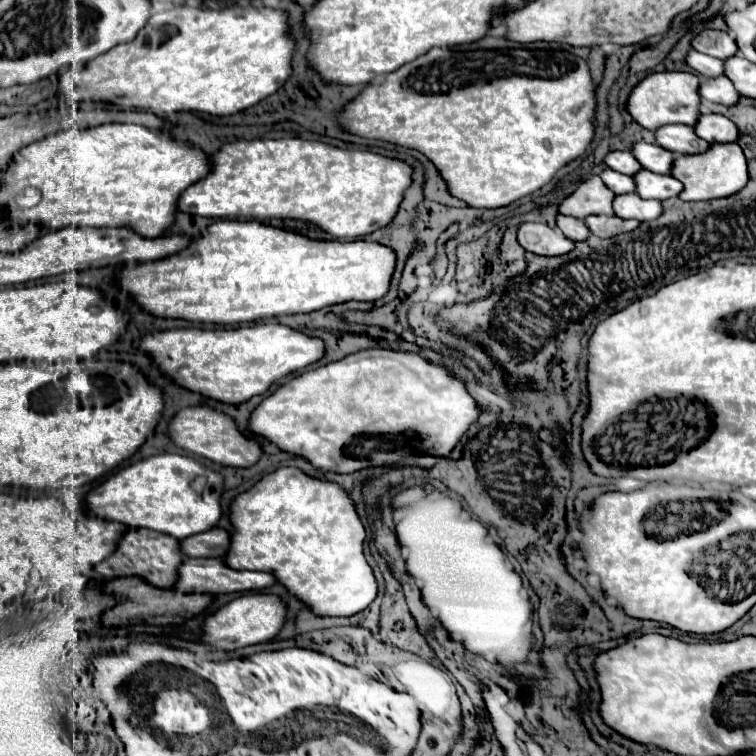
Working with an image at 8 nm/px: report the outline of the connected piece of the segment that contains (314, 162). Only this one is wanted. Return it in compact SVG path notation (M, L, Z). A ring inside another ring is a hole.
M300 138L282 140L238 140L224 144L210 156L208 178L186 188L178 198L178 212L206 218L252 218L252 220L300 220L314 224L334 240L354 240L386 226L402 200L404 190L412 182L412 168L400 160L384 158L372 152L340 150L324 142L308 142Z

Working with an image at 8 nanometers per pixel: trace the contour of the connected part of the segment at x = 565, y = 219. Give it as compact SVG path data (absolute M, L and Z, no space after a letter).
M564 214L556 216L556 226L564 232L566 238L570 238L574 242L582 242L590 234L588 228L586 228L586 224L582 220L572 218L572 216L564 216Z

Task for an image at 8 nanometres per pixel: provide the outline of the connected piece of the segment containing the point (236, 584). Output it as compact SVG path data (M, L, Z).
M188 558L180 564L180 578L176 578L176 590L178 594L234 594L234 592L250 592L250 590L262 590L266 586L272 586L276 580L272 574L264 572L248 572L248 570L232 570L224 564L222 558Z

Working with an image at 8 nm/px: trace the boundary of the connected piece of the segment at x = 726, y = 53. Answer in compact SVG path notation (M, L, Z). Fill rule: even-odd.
M702 30L690 40L690 46L698 52L714 56L718 60L732 58L736 54L736 42L728 32L722 30Z

